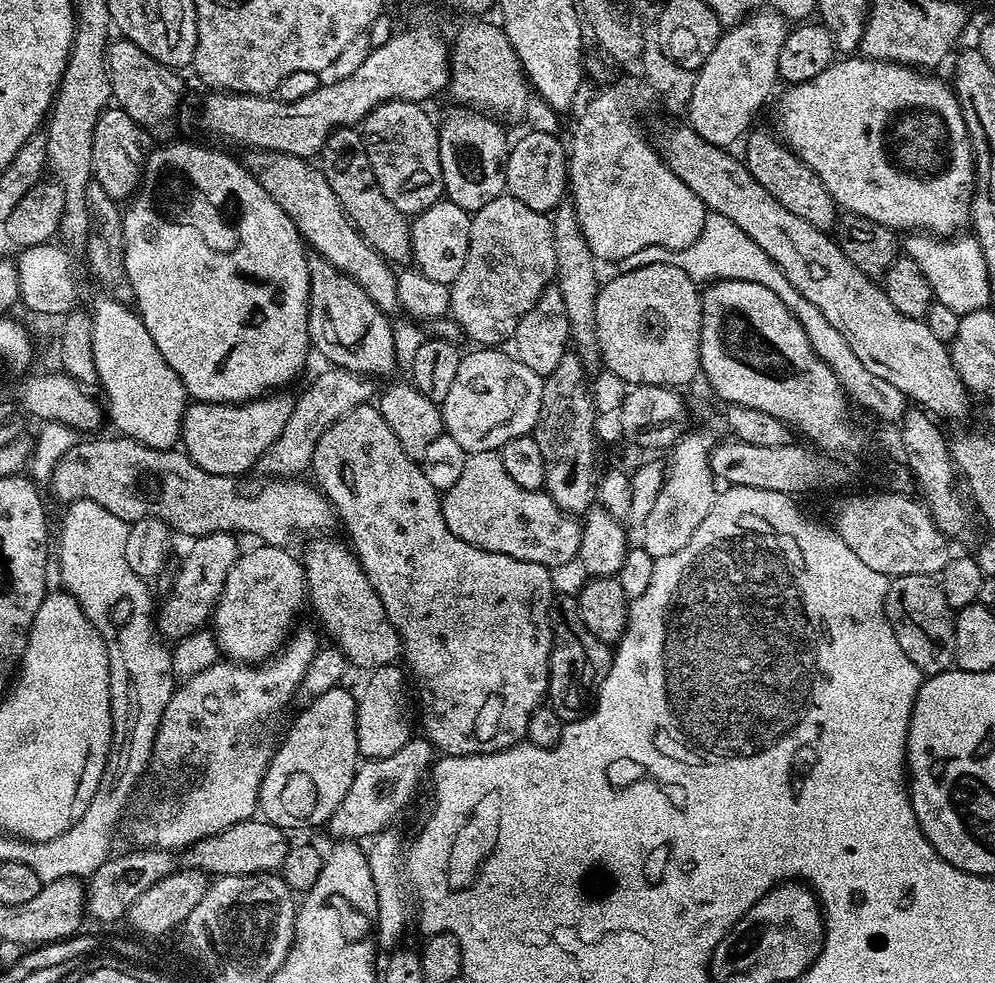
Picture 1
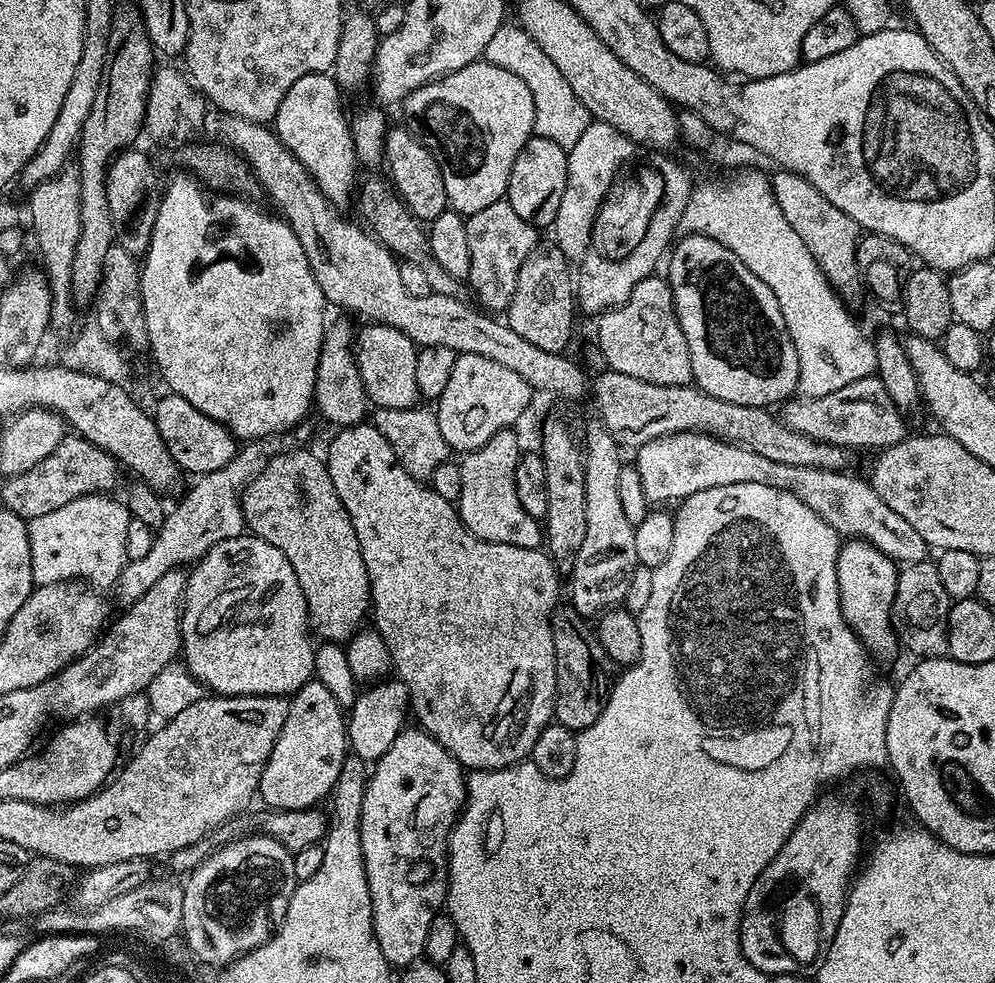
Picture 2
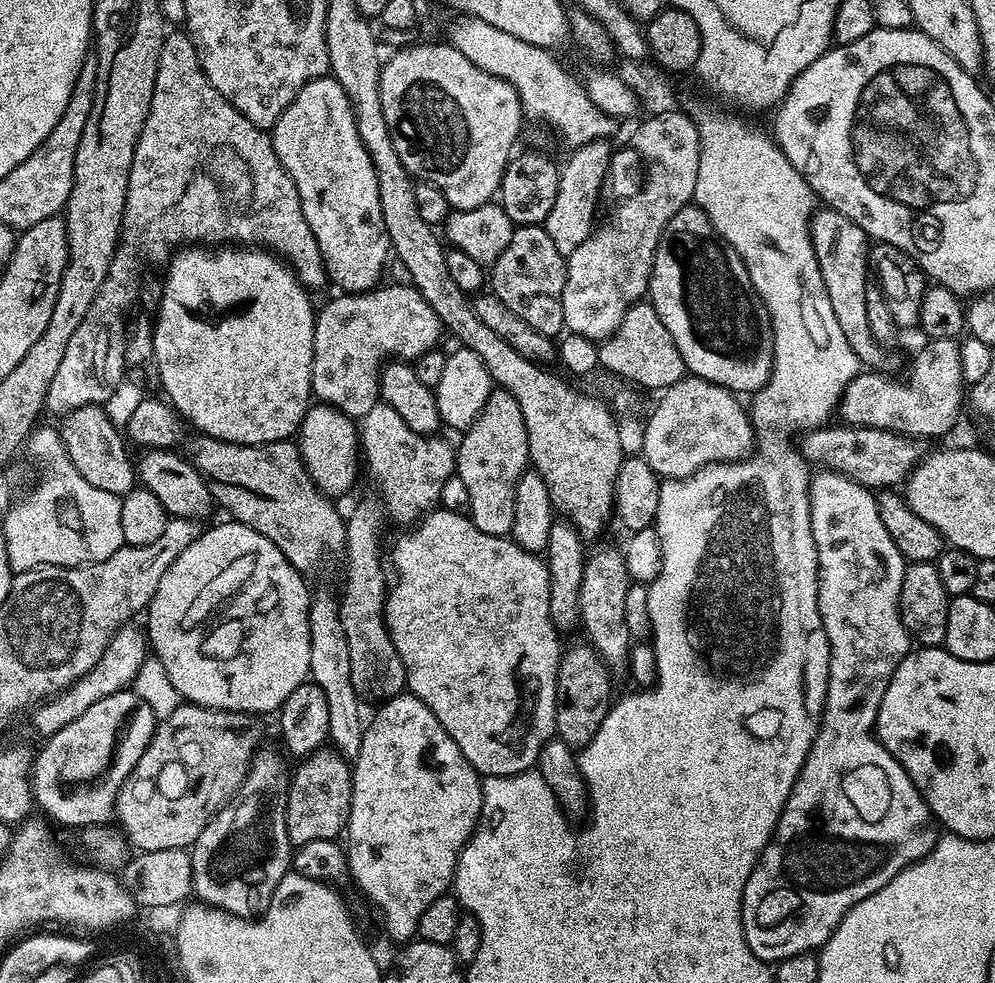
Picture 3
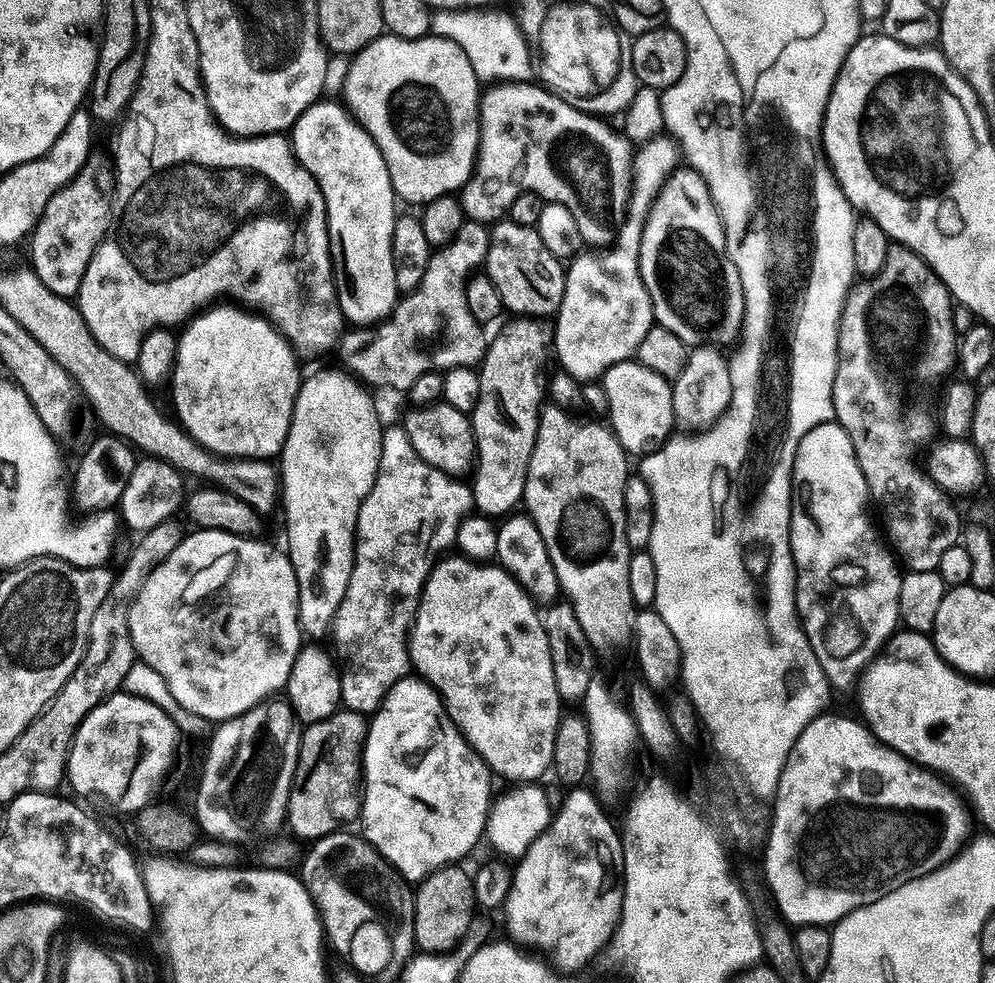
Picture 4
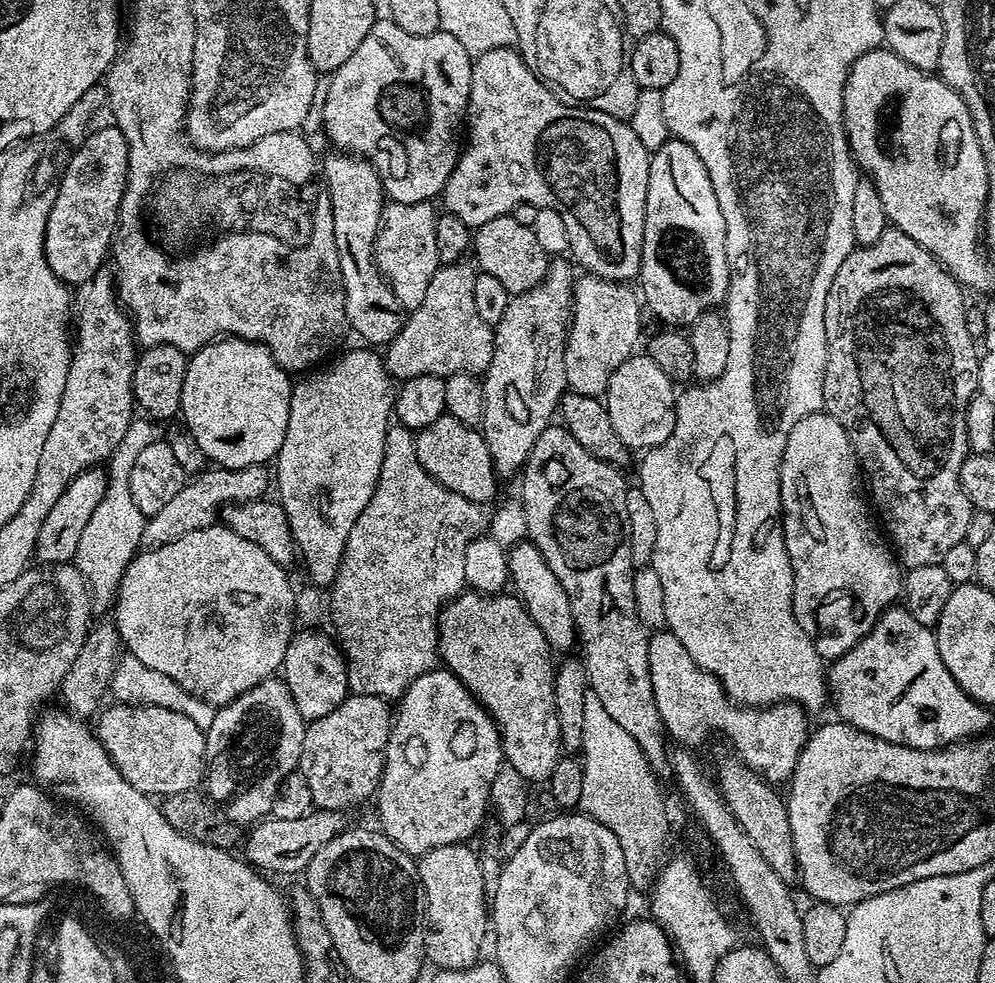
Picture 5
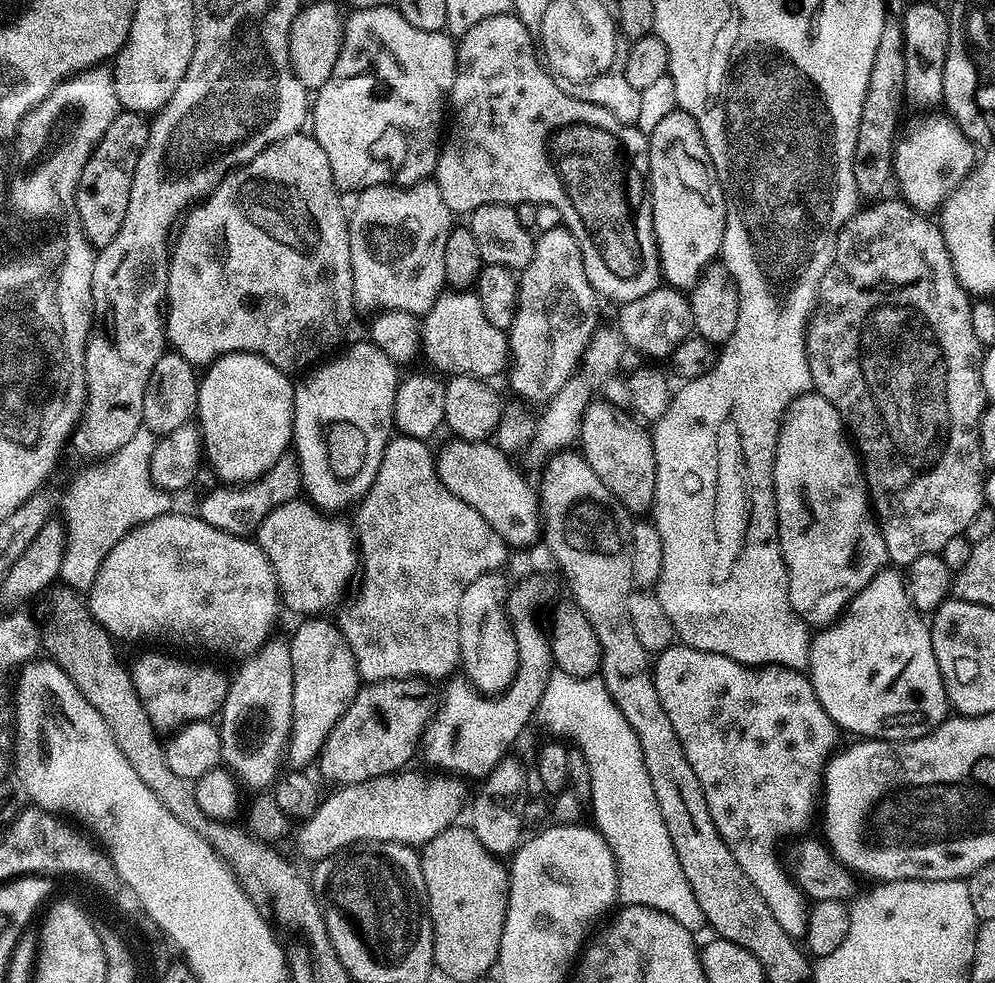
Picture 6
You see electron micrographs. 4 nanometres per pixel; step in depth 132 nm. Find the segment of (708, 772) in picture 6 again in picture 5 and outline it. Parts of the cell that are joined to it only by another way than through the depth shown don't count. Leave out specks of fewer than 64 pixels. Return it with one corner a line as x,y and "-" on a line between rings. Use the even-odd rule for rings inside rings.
656,630
648,637
650,650
650,686
654,686
654,702
658,706
658,714
662,714
664,729
677,745
699,749
699,744
707,738
708,732
721,732
729,740
731,751
735,753
741,764
754,770
761,779
767,780
773,786
784,786
789,783
794,774
794,766
802,754
810,735
808,728
809,713
795,702
785,702
763,708
737,706
729,700
728,693
720,684
720,679
714,674
703,672
686,650
682,642
672,632

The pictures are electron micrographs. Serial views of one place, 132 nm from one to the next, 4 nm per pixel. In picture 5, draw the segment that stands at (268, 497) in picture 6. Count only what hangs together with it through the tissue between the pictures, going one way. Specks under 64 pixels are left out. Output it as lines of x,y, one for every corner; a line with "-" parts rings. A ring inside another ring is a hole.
255,464
245,468
208,466
201,476
196,476
193,480
191,477
182,486
182,490
178,490
178,494
174,494
174,498
170,498
170,502
166,502
162,510
158,510
158,514
145,519
141,545
145,549
161,548
163,544
174,542
182,534
213,527
218,520
218,510
229,504
261,499
267,493
264,492
267,488
270,488
270,472
265,465

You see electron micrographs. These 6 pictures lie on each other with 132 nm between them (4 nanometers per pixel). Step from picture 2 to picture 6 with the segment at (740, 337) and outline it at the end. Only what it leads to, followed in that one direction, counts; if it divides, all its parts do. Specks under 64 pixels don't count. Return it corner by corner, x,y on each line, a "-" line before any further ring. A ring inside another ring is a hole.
679,110
672,111
654,127
652,132
647,133
648,138
648,186
650,189
650,199
652,201
652,229
656,235
656,249
660,255
660,270
663,279
671,287
679,290
690,290
696,285
696,279
701,272
716,258
721,255
724,247
724,227
726,226
726,202
724,201
724,191
720,185
720,180
716,177
716,171
712,165
710,154
706,150
706,142
702,138
702,130
698,130
698,122
690,114

